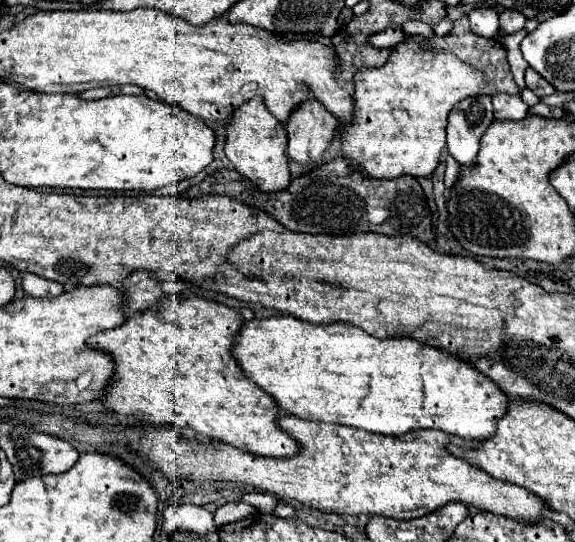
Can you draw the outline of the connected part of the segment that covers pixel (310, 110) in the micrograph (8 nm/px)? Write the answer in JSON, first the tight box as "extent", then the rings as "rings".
{"extent":[286,101,338,167],"rings":[[[308,101],[294,111],[286,123],[288,157],[304,167],[318,167],[322,155],[332,145],[338,119],[334,119],[320,103]]]}

